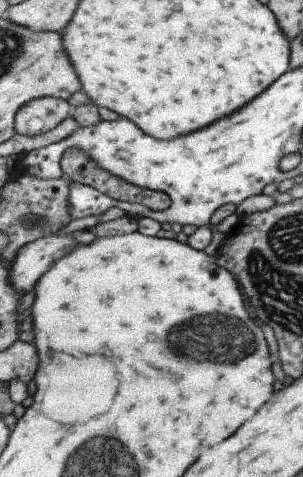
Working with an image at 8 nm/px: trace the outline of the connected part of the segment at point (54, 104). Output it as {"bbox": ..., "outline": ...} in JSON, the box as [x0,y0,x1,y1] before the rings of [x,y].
{"bbox":[16,97,70,136],"outline":[[[54,97],[28,101],[16,113],[17,133],[28,136],[45,133],[68,117],[70,108],[65,100]]]}

